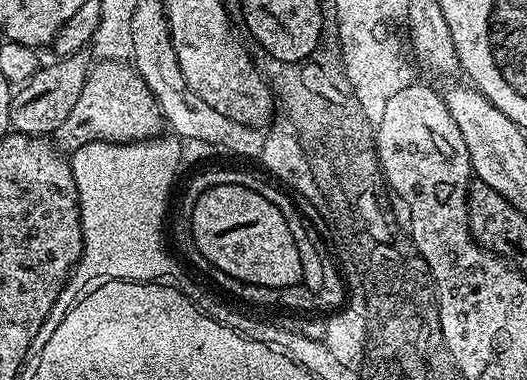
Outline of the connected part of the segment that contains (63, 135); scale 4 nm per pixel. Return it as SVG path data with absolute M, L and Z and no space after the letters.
M99 60L88 69L88 77L82 86L82 94L78 94L78 102L70 115L63 120L62 126L54 134L54 144L61 153L71 154L84 144L95 140L105 140L111 144L132 144L136 140L151 140L154 136L161 135L165 127L164 117L160 114L160 107L131 63L122 60Z

